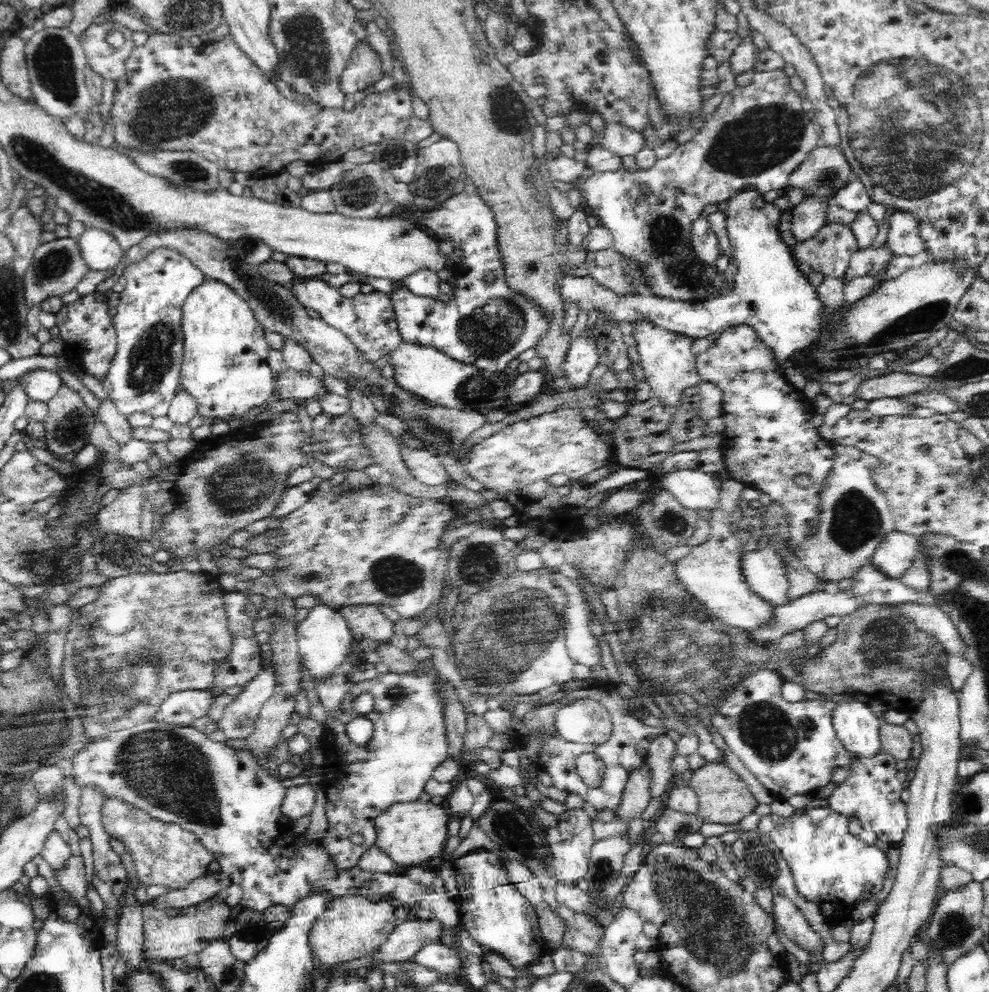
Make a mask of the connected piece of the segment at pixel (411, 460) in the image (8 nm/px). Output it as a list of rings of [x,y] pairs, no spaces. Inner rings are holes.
[[[404,444],[401,445],[400,455],[416,480],[432,486],[450,486],[452,477],[442,465],[441,455],[435,455],[429,450],[407,447]]]

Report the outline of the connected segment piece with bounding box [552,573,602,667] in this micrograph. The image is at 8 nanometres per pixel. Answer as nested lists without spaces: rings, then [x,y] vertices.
[[[553,573],[552,582],[554,585],[564,589],[566,593],[567,604],[562,610],[563,628],[565,629],[565,643],[572,660],[576,664],[592,667],[601,662],[601,643],[597,636],[590,630],[590,621],[592,617],[589,614],[589,608],[586,608],[586,602],[583,597],[582,589],[577,581],[572,581],[562,573]]]

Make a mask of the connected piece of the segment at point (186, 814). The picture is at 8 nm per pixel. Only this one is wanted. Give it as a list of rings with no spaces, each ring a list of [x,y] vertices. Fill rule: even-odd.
[[[155,719],[148,720],[144,724],[136,724],[134,728],[126,728],[126,730],[111,732],[104,738],[94,740],[92,744],[88,743],[82,752],[78,752],[73,758],[73,772],[72,779],[76,781],[76,785],[80,788],[96,787],[99,788],[106,797],[118,800],[123,804],[130,804],[132,808],[146,812],[147,815],[152,815],[154,819],[161,820],[162,822],[179,824],[180,827],[194,833],[200,839],[200,842],[210,851],[214,859],[220,865],[220,871],[230,876],[233,884],[241,887],[241,896],[239,906],[241,909],[257,910],[263,913],[268,906],[276,906],[281,904],[290,909],[301,899],[321,893],[322,889],[329,892],[331,896],[365,896],[368,900],[382,900],[387,898],[394,898],[408,906],[413,911],[414,908],[420,907],[436,912],[436,918],[442,925],[448,927],[460,924],[460,915],[458,907],[452,898],[448,897],[446,893],[436,893],[432,886],[424,886],[413,882],[408,876],[398,876],[393,874],[383,874],[382,872],[364,872],[358,866],[350,868],[346,872],[336,872],[335,865],[331,863],[326,851],[322,850],[322,843],[320,841],[306,841],[303,834],[292,834],[287,831],[287,826],[284,825],[280,819],[282,816],[281,807],[286,795],[286,786],[283,786],[282,779],[278,776],[268,774],[263,766],[260,766],[257,759],[248,750],[236,750],[230,748],[226,743],[216,743],[214,740],[208,739],[200,730],[192,728],[192,726],[172,726],[166,722],[157,722]]]

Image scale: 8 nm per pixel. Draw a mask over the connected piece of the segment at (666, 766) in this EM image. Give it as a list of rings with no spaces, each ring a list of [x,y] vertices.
[[[667,735],[656,736],[652,740],[644,762],[651,770],[651,800],[662,796],[672,785],[674,774],[671,763],[676,756],[676,743]]]

